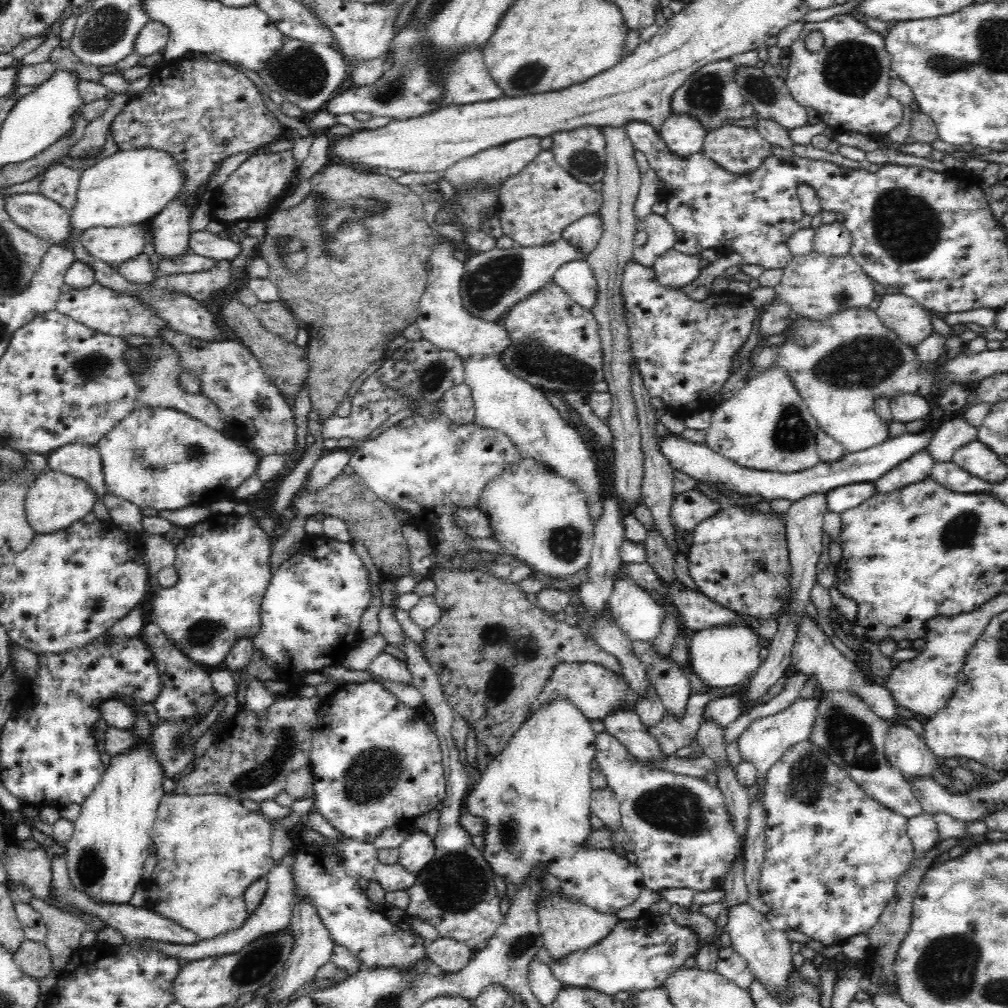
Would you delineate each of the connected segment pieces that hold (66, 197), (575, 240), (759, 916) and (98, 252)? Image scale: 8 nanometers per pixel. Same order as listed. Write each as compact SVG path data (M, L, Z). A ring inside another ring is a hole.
M57 164L44 175L40 183L41 193L70 212L74 208L80 174L80 170Z
M593 214L580 217L567 226L562 233L562 239L566 239L576 251L580 251L587 258L598 246L602 233L602 221L599 215Z
M748 902L728 906L725 928L731 938L731 946L748 963L756 981L778 1001L791 999L791 974L796 971L792 962L791 942L784 931L777 931L770 925L765 914L754 910Z
M143 225L88 228L81 234L79 241L92 257L118 265L132 256L142 254L147 229L148 226Z

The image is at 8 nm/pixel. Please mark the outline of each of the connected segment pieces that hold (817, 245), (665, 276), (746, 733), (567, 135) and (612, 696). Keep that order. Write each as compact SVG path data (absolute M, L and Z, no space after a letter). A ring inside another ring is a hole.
M836 220L815 229L813 250L824 256L844 256L850 252L851 242L851 232Z
M672 248L656 256L651 268L663 288L682 290L700 276L702 268L699 259L696 255L687 255Z
M818 696L813 699L797 700L785 710L776 715L760 717L753 720L749 726L738 736L736 743L742 761L751 763L758 770L758 785L765 785L767 772L784 756L792 745L806 740L816 718Z
M580 127L552 135L555 161L584 184L602 182L606 151L600 127Z
M558 662L550 676L546 678L544 686L540 688L536 703L531 710L539 709L544 705L549 705L556 699L568 699L572 705L576 705L588 723L594 720L602 721L609 715L614 714L618 709L635 710L637 694L629 687L628 682L622 674L612 673L601 664L595 662Z

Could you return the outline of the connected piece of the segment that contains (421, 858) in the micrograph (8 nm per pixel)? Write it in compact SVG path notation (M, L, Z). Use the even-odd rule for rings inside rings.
M423 831L406 832L404 842L398 846L398 860L406 870L418 873L435 854L433 839Z

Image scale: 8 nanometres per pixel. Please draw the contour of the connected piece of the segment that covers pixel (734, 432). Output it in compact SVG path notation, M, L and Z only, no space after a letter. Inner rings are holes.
M773 368L750 379L729 400L712 407L704 444L744 468L790 474L821 461L816 444L818 429L817 421L796 394L788 375Z

